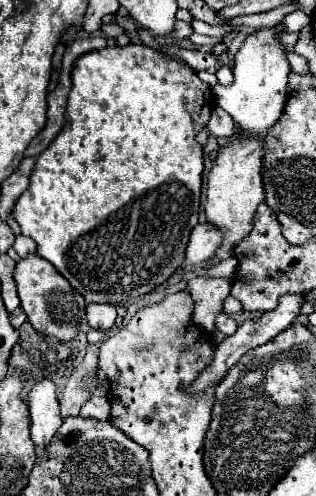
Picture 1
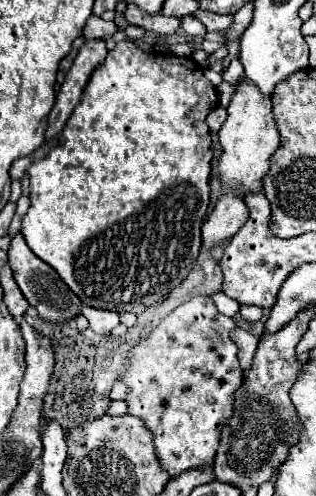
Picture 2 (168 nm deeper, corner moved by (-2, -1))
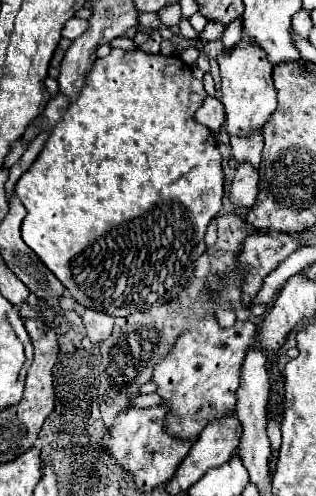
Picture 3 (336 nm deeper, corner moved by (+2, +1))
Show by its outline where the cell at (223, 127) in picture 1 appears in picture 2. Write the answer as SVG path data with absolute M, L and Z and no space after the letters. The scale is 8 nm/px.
M216 106L208 116L206 116L206 124L210 126L210 130L212 132L220 132L220 128L222 128L222 124L224 124L224 120L226 120L226 110L222 108L222 106Z

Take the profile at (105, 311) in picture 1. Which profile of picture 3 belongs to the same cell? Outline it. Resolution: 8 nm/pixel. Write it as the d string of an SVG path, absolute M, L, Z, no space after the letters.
M86 310L84 316L84 326L88 330L88 338L92 342L102 342L106 340L110 334L112 334L112 326L114 326L114 318L112 316L106 316L104 312L98 312L98 310Z

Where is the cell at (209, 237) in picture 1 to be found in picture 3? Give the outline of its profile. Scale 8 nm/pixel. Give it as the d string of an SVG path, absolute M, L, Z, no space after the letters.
M240 164L230 186L230 202L234 208L252 208L258 194L258 172L250 164Z

